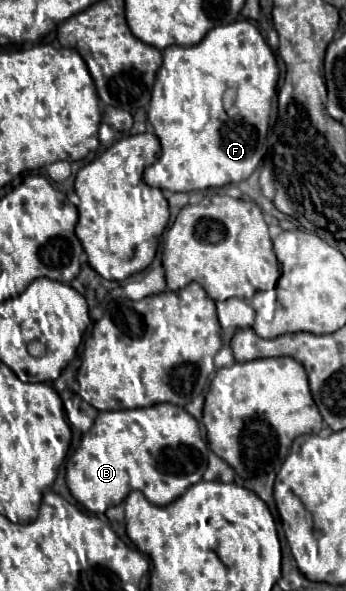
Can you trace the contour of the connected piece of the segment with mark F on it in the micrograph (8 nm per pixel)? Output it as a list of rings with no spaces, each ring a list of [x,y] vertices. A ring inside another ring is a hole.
[[[237,20],[225,26],[217,26],[197,46],[169,46],[163,52],[163,66],[157,72],[149,102],[149,122],[161,142],[161,158],[157,164],[145,170],[145,182],[169,192],[193,192],[205,188],[221,188],[237,184],[253,174],[265,156],[265,136],[269,129],[272,100],[277,93],[279,66],[265,44],[260,29],[249,20]],[[239,44],[247,44],[247,50],[239,50]]]

